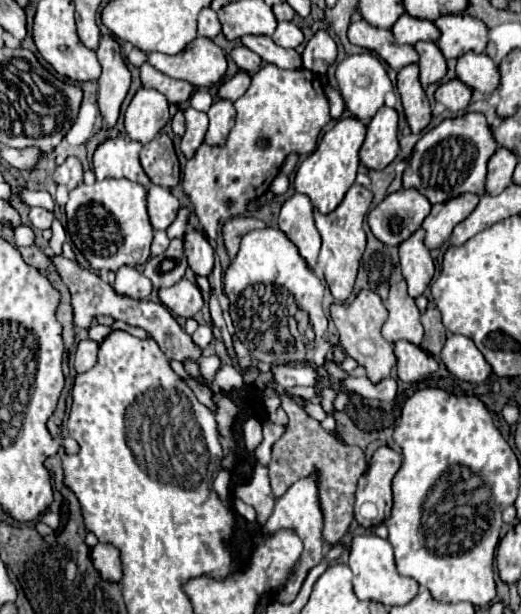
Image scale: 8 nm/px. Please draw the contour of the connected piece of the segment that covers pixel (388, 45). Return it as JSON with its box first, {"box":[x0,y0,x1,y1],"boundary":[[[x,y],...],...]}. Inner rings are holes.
{"box":[349,20,419,70],"boundary":[[[357,20],[349,26],[349,42],[377,54],[393,70],[401,70],[403,66],[409,66],[419,60],[419,54],[413,46],[399,46],[391,30],[375,28],[365,20]]]}

